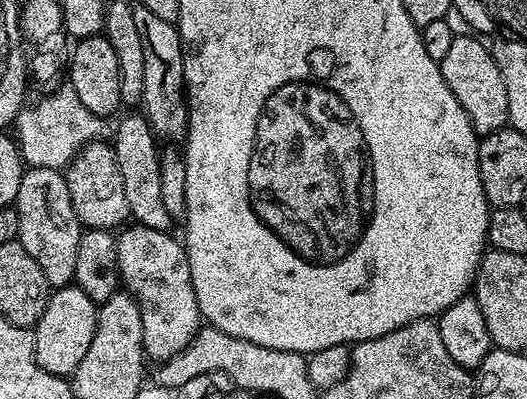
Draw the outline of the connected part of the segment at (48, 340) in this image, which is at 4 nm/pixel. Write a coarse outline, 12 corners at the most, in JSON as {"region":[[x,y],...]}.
{"region":[[72,283],[32,330],[43,371],[68,378],[95,339],[98,308]]}

